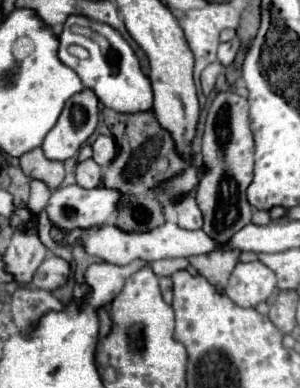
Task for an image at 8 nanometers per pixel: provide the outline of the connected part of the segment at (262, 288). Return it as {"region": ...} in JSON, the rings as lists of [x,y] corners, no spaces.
{"region":[[[238,262],[228,286],[224,288],[226,296],[244,308],[254,308],[258,302],[268,300],[276,286],[276,276],[262,262]]]}

